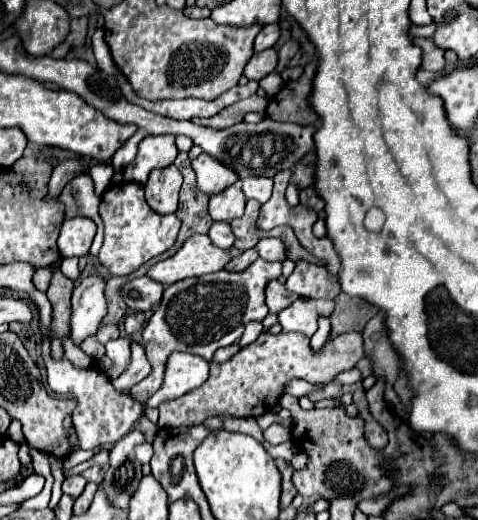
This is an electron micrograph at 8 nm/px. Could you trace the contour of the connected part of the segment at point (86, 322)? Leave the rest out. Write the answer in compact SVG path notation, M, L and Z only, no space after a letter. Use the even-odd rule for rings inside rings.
M99 275L85 277L73 291L73 315L71 315L71 339L79 345L85 337L97 333L101 319L107 313L107 301L103 297L105 279Z

